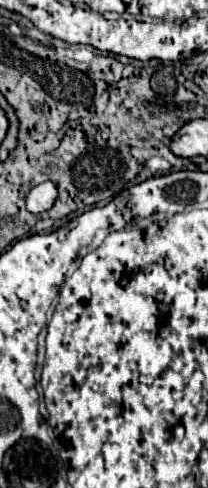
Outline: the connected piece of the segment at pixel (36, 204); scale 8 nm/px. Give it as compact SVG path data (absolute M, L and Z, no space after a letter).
M45 181L37 187L33 187L27 195L27 211L33 213L33 215L39 215L39 213L45 213L53 207L57 199L57 187L51 183L51 181Z

